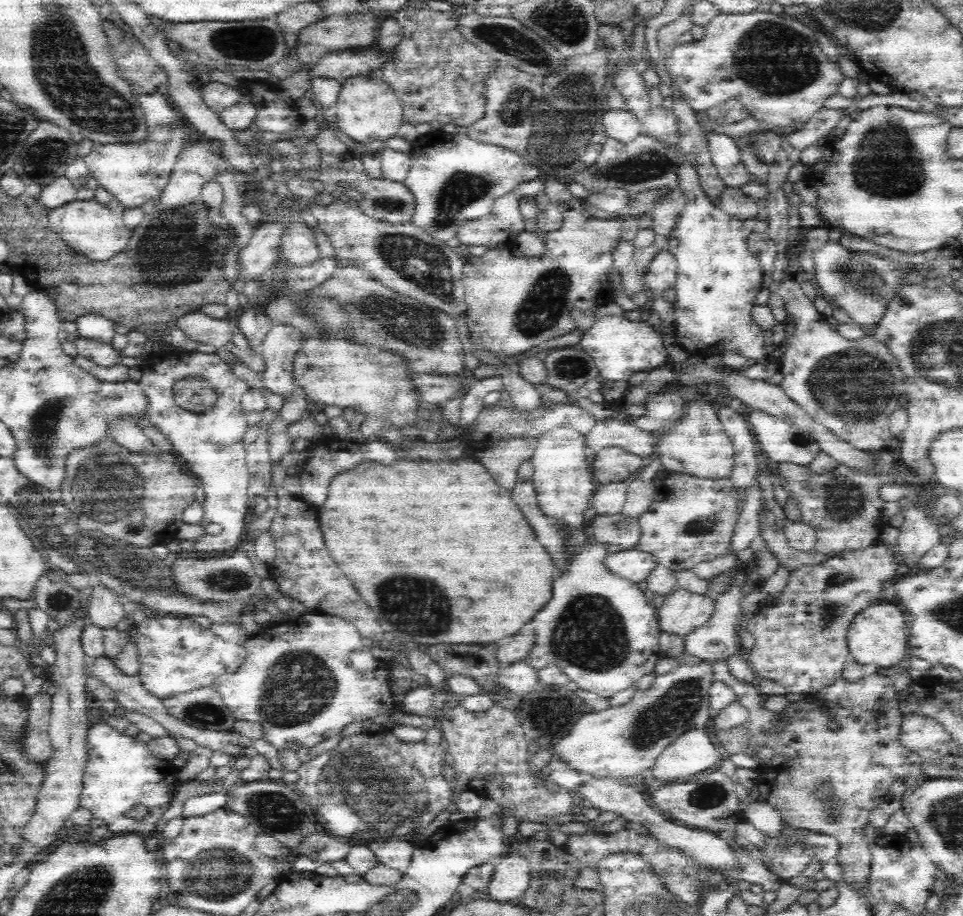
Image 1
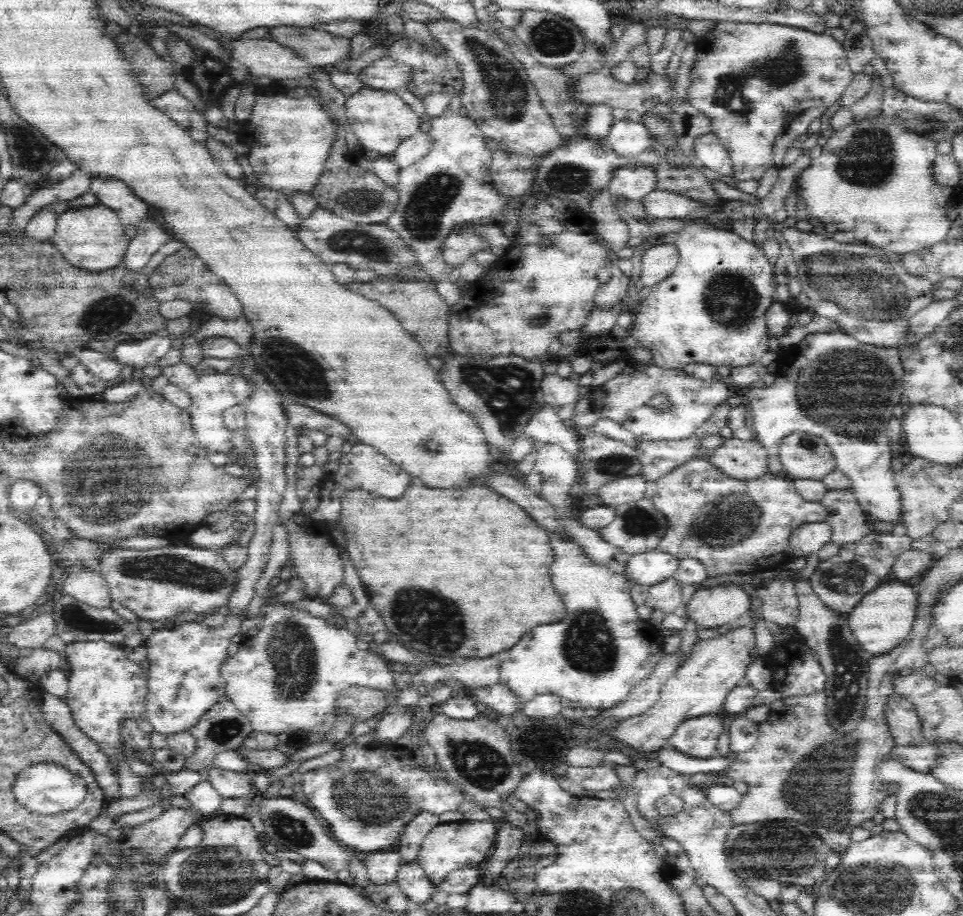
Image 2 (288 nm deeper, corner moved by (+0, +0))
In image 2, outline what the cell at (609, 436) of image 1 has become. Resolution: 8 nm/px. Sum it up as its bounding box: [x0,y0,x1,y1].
[634,402,732,482]

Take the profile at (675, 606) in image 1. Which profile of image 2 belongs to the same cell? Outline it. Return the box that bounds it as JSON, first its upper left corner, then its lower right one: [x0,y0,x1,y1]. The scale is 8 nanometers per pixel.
[680,584,752,630]

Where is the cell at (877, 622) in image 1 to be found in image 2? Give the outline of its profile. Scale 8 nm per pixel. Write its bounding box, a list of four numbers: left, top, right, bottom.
[848,582,918,658]

